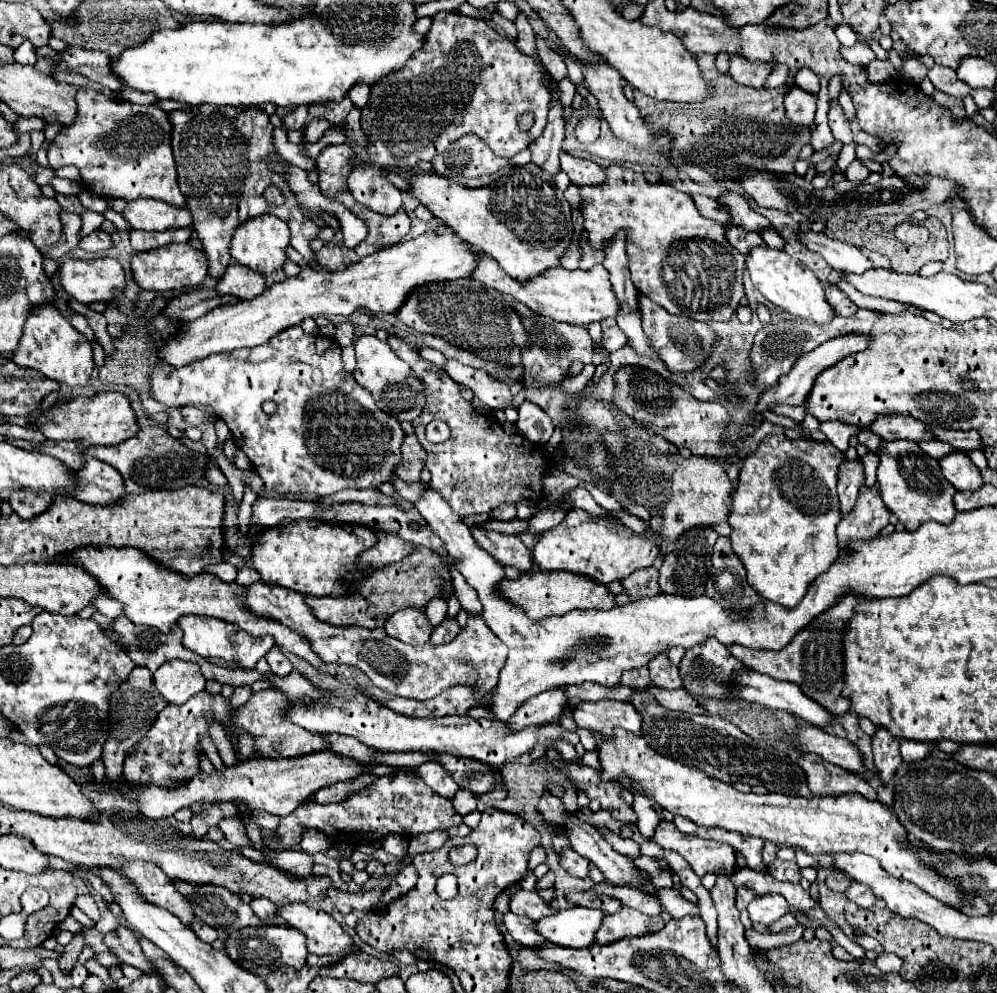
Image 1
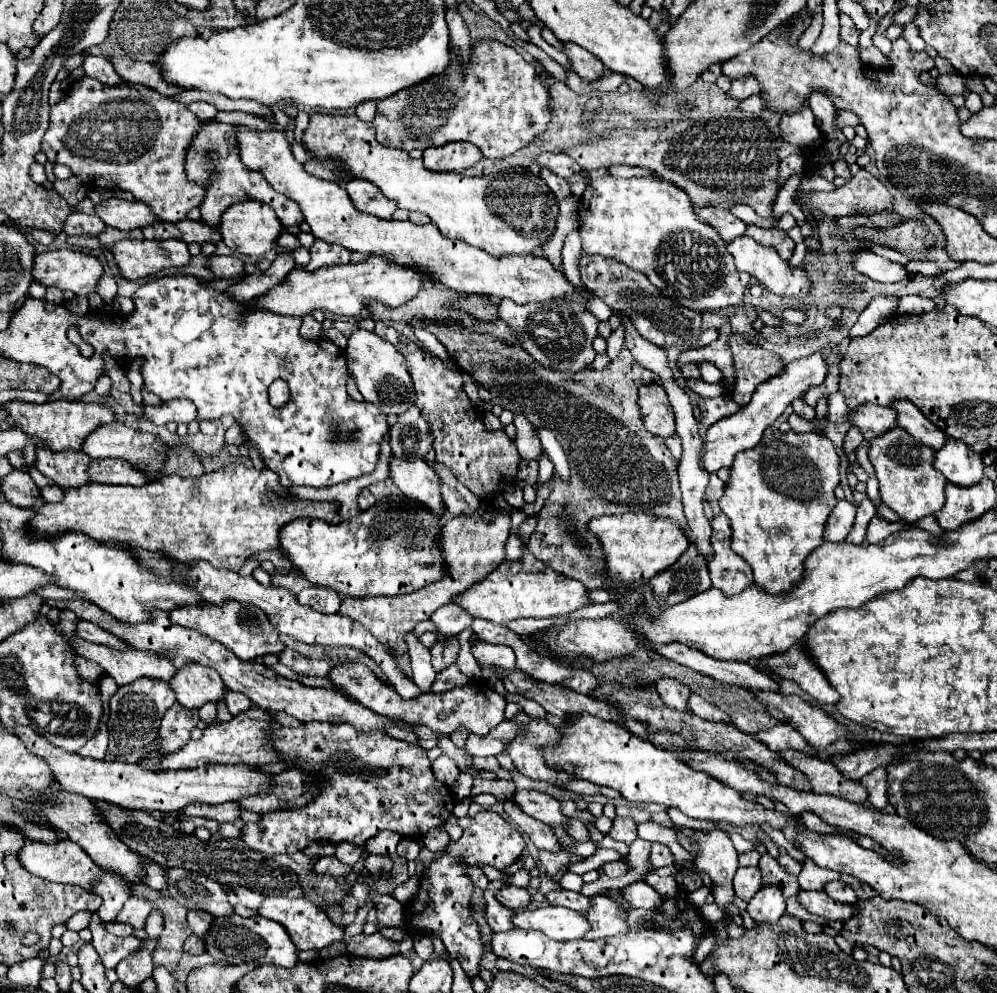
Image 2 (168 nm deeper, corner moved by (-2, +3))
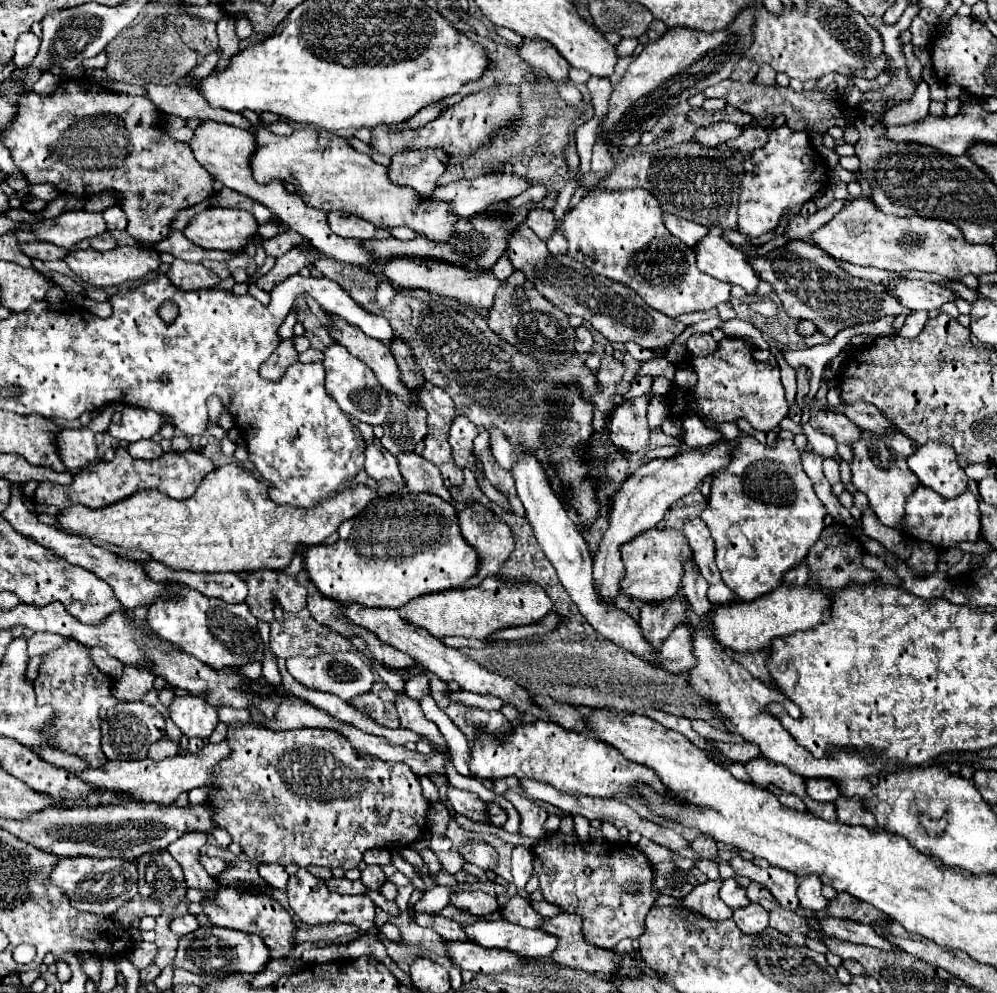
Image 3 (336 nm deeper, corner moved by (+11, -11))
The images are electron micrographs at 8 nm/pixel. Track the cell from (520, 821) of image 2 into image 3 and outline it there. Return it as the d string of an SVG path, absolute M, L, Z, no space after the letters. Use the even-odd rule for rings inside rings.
M450 786L450 790L448 790L448 800L450 800L452 808L454 808L458 814L462 814L462 816L466 816L466 818L470 818L470 820L474 820L474 822L490 824L490 820L486 820L486 802L480 800L478 794L466 792L466 790L456 790L456 788Z

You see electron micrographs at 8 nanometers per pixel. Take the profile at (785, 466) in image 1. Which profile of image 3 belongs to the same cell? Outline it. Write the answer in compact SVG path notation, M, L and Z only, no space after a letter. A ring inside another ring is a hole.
M742 436L742 438L738 440L736 448L732 450L732 460L730 460L728 468L716 472L716 476L714 476L714 480L712 480L712 492L710 492L708 504L706 504L704 512L702 512L702 520L704 520L706 526L710 528L712 538L714 538L714 542L716 542L716 566L720 568L722 580L726 582L726 586L728 586L730 590L734 590L734 592L738 594L740 600L756 600L758 596L764 596L766 592L772 592L774 588L778 588L778 584L784 582L784 574L786 574L792 566L800 564L800 562L808 556L808 552L810 552L810 548L814 546L814 542L820 538L820 534L822 534L822 530L824 530L824 516L826 516L826 508L824 508L824 504L818 500L818 496L814 494L812 480L808 478L808 474L806 474L804 468L802 468L802 460L800 460L800 452L798 452L796 444L794 444L792 440L778 440L778 446L776 446L776 448L766 448L766 446L760 444L754 436Z

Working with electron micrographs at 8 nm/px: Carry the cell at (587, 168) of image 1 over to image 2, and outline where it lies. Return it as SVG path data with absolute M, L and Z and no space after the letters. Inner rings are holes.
M539 154L535 162L539 164L539 168L547 168L561 178L571 178L573 174L581 172L581 166L567 154Z

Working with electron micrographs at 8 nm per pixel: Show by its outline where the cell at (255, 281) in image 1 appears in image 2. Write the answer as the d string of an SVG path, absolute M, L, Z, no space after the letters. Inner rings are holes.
M213 256L207 262L207 268L217 276L217 278L233 278L243 272L243 262L237 256Z

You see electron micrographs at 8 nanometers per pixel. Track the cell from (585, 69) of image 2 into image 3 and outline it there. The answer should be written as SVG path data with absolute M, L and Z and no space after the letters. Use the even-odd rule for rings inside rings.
M524 38L524 44L518 48L518 54L536 72L540 72L542 76L548 76L552 82L556 84L568 82L570 64L562 60L560 52L552 44L546 44L544 40L536 40L536 38L534 40Z

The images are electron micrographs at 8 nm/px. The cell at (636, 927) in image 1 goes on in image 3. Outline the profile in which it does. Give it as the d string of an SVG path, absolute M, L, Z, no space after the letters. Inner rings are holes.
M558 914L554 918L546 918L542 930L560 938L558 948L552 952L552 960L556 964L586 970L590 974L608 974L612 970L614 950L586 944L586 938L582 936L582 918L578 914Z

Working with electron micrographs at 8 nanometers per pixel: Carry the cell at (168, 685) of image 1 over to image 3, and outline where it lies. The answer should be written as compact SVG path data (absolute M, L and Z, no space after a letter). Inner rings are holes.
M176 696L170 704L170 718L188 738L210 738L218 724L216 708L196 696Z

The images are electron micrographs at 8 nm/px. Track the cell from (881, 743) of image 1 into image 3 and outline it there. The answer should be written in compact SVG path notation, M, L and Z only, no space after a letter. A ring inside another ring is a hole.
M844 796L836 802L838 808L838 822L842 824L852 824L852 826L870 826L876 828L874 816L862 808L862 800L846 800Z

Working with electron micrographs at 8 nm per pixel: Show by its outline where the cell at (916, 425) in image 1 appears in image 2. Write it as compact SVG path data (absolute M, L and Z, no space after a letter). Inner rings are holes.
M861 404L855 410L849 412L849 420L853 426L857 426L865 440L871 440L879 434L885 434L891 430L891 426L897 426L895 422L895 410L889 406L879 404Z

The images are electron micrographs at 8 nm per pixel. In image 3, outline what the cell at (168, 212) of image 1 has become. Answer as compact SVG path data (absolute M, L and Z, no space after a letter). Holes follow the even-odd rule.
M72 210L54 220L40 220L38 224L32 224L32 228L38 240L52 242L70 250L76 242L106 232L106 222L100 212Z

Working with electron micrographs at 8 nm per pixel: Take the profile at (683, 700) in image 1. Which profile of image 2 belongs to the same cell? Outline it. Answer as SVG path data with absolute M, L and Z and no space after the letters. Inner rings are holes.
M691 694L691 698L689 698L689 706L691 706L691 710L693 710L695 714L699 714L703 720L733 724L733 722L731 722L731 718L729 718L723 710L719 710L717 706L713 706L713 704L709 704L707 700L699 698L697 694Z

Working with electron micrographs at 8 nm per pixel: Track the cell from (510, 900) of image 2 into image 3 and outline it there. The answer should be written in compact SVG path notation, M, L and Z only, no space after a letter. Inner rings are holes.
M468 890L468 892L460 892L460 894L452 894L450 904L458 906L470 914L476 914L476 916L488 916L488 914L498 912L498 908L500 908L496 896L484 894L482 890Z

